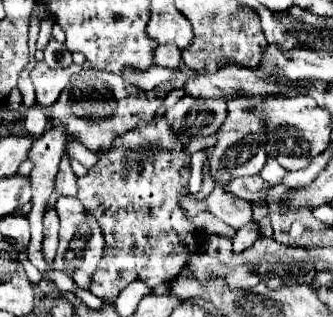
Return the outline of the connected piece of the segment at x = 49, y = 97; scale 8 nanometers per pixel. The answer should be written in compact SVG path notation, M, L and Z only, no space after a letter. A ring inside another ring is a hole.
M37 62L35 68L31 70L31 80L35 84L35 92L37 92L37 102L41 106L53 106L59 98L59 94L67 88L69 78L73 74L81 72L81 66L71 64L69 68L49 68L47 62Z

